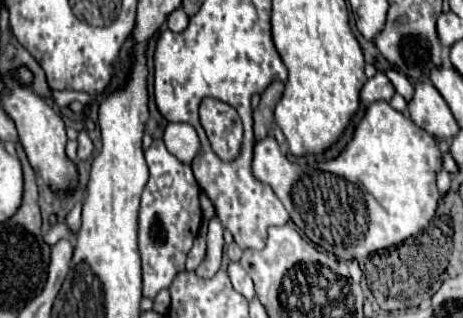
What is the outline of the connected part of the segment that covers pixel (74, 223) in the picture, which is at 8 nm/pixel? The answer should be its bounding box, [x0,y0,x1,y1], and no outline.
[67,203,81,233]

